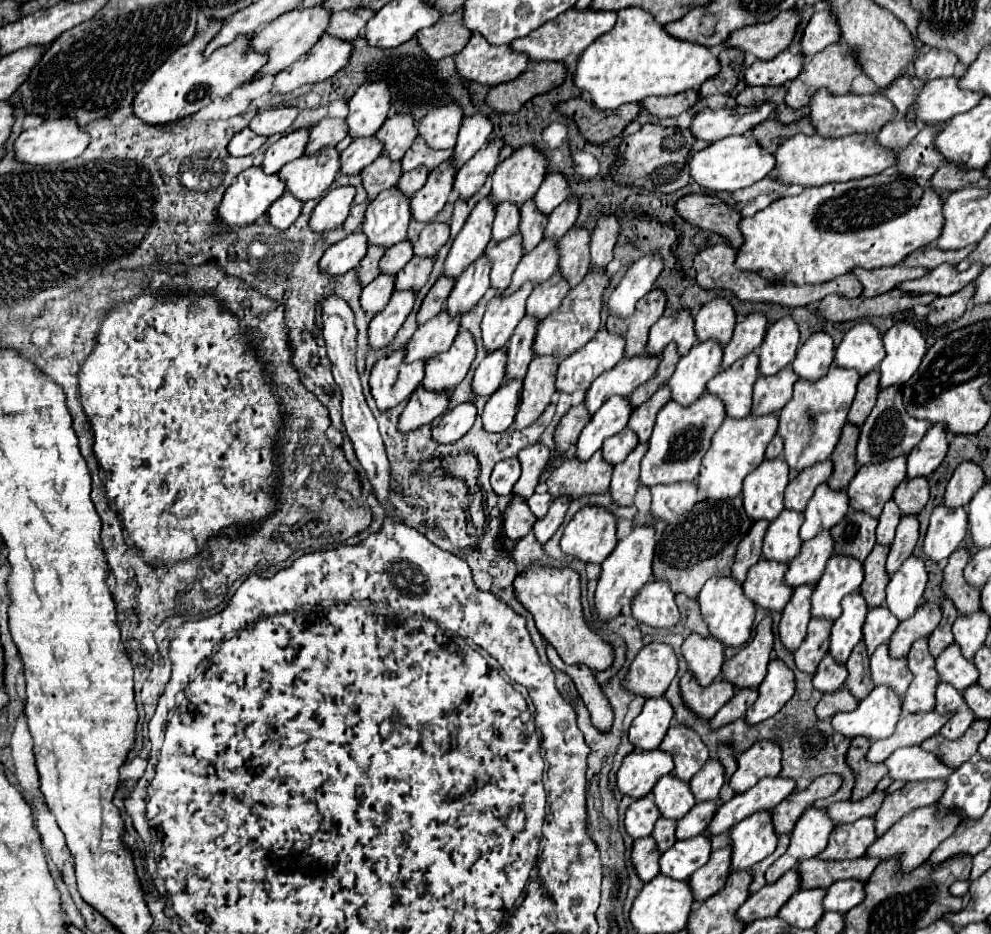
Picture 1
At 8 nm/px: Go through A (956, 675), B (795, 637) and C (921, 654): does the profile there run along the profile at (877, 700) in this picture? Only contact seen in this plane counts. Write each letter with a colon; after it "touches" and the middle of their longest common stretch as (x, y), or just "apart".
A: apart
B: apart
C: touches (901, 704)

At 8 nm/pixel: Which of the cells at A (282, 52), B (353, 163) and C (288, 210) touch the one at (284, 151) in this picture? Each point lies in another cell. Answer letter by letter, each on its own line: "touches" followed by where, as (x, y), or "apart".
A: apart
B: apart
C: apart

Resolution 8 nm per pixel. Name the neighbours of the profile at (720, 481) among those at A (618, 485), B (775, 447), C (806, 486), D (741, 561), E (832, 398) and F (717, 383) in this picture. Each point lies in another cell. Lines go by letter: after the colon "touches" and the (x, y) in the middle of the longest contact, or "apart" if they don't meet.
A: apart
B: touches (767, 445)
C: apart
D: apart
E: touches (777, 423)
F: touches (739, 417)

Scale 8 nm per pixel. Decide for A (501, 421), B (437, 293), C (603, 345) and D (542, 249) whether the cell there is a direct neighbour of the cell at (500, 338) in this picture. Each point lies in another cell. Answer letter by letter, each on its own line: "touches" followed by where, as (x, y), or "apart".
A: apart
B: apart
C: apart
D: touches (519, 287)

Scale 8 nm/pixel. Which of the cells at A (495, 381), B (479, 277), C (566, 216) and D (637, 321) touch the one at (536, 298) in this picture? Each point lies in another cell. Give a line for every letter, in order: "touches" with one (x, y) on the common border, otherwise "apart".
A: apart
B: apart
C: apart
D: apart

